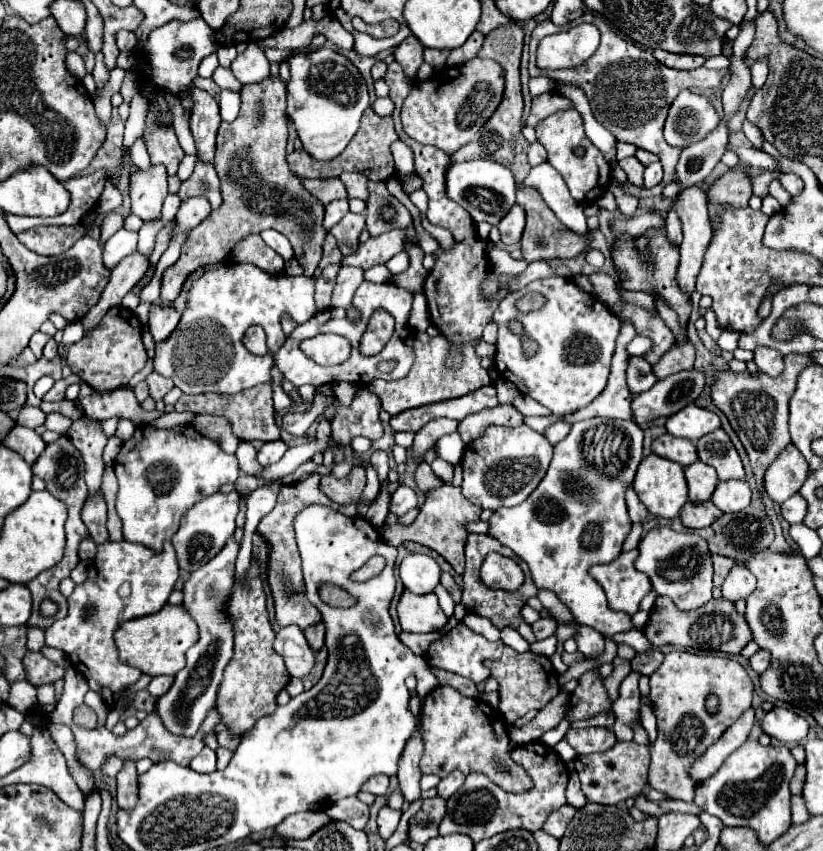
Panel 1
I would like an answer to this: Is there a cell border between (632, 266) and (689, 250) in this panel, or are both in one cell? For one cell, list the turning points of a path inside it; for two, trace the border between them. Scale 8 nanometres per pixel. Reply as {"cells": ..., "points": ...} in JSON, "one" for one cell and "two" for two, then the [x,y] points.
{"cells":"two","points":[[679,248],[680,258],[677,270],[677,282],[680,286],[680,289],[682,290],[682,293],[689,294],[690,296]]}

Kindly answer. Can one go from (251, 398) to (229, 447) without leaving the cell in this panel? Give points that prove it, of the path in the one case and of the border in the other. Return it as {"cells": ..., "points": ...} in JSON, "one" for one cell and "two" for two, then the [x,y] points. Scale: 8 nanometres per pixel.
{"cells":"two","points":[[197,414],[226,417],[232,426],[234,435],[238,436],[238,439],[241,441]]}

